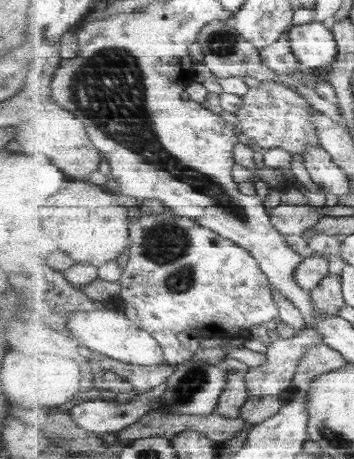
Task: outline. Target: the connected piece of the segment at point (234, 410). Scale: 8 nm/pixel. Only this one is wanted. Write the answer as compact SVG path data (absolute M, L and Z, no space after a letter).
M230 370L228 382L219 398L217 413L225 417L241 418L240 409L249 401L250 395L245 373Z

